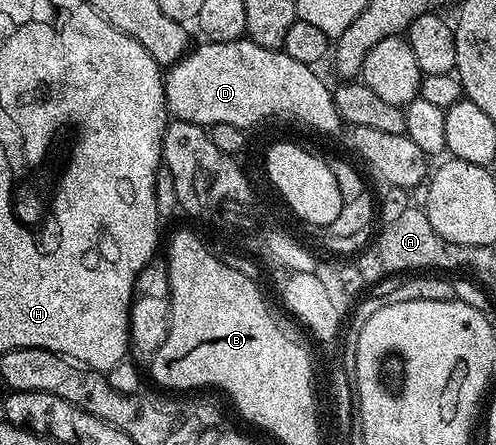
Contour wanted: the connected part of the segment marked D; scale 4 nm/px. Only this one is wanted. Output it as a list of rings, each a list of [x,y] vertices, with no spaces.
[[[251,41],[201,44],[167,68],[164,101],[173,120],[194,122],[204,128],[221,123],[251,129],[271,115],[289,115],[324,135],[342,127],[333,88],[328,88],[309,64],[294,61],[282,49],[271,51]]]

